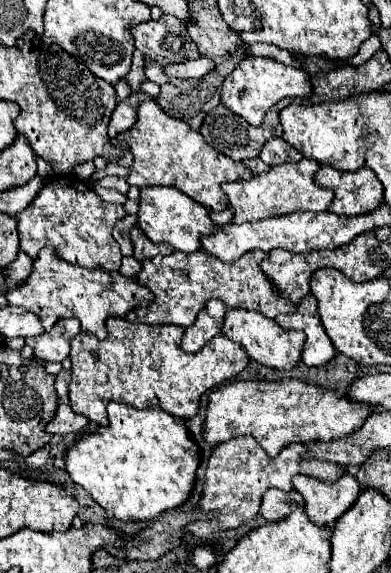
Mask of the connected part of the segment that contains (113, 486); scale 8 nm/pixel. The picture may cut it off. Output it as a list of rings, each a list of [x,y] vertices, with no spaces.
[[[120,402],[108,404],[108,420],[108,428],[100,428],[98,434],[88,434],[68,446],[66,470],[74,484],[80,484],[104,510],[110,510],[118,520],[124,522],[150,520],[166,510],[182,506],[194,490],[196,470],[200,466],[200,448],[184,422],[174,420],[174,416],[160,408],[136,410]]]

